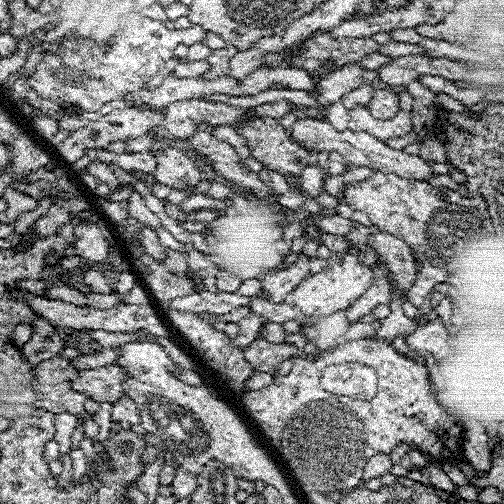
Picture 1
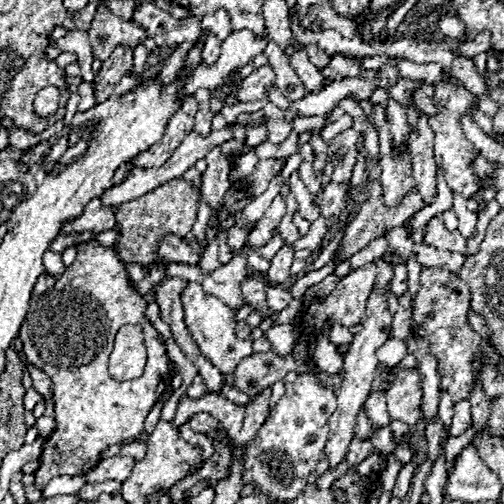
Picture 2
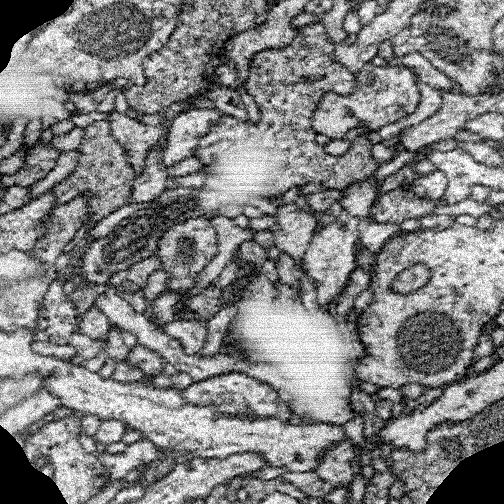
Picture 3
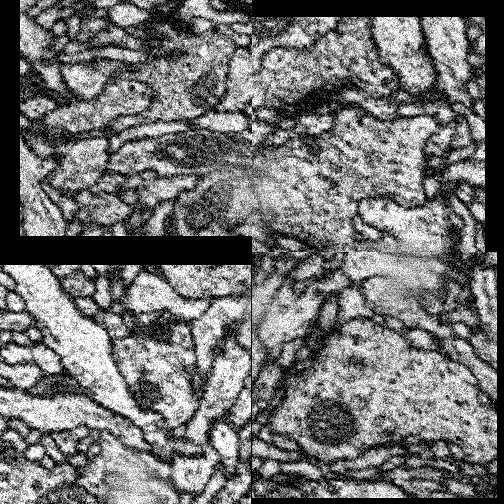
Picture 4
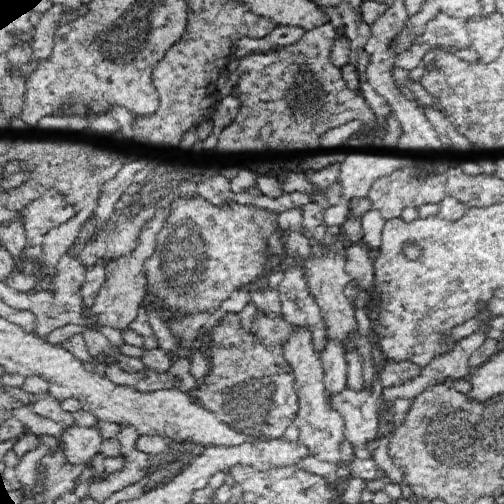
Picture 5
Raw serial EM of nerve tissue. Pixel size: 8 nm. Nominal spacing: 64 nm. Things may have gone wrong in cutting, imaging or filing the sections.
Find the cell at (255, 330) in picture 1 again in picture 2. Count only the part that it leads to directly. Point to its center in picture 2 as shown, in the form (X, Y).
(172, 249)

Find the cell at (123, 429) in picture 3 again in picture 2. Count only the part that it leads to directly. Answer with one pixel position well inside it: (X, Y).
(212, 44)

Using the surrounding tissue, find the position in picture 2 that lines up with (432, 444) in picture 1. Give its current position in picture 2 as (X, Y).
(65, 439)

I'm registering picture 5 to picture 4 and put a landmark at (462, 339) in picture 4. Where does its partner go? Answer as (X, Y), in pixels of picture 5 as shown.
(482, 178)

